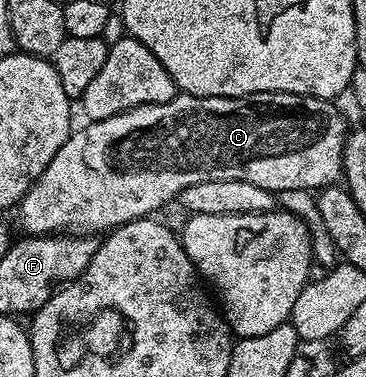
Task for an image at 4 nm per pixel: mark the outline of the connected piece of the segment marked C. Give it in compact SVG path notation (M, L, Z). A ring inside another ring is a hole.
M257 92L247 96L188 96L175 94L171 100L163 104L145 104L127 112L116 114L112 118L90 120L82 129L71 131L69 138L56 150L56 158L48 162L44 174L36 178L36 182L24 194L24 198L16 205L18 224L23 228L26 236L48 236L51 234L99 234L107 230L119 228L133 220L149 217L157 208L165 206L169 200L173 201L184 189L196 182L208 182L220 178L240 178L240 182L253 182L256 186L264 186L264 190L277 193L282 190L300 190L309 188L321 190L337 185L343 179L342 155L348 125L344 117L338 113L337 103L321 100L315 96L297 96L287 92Z

